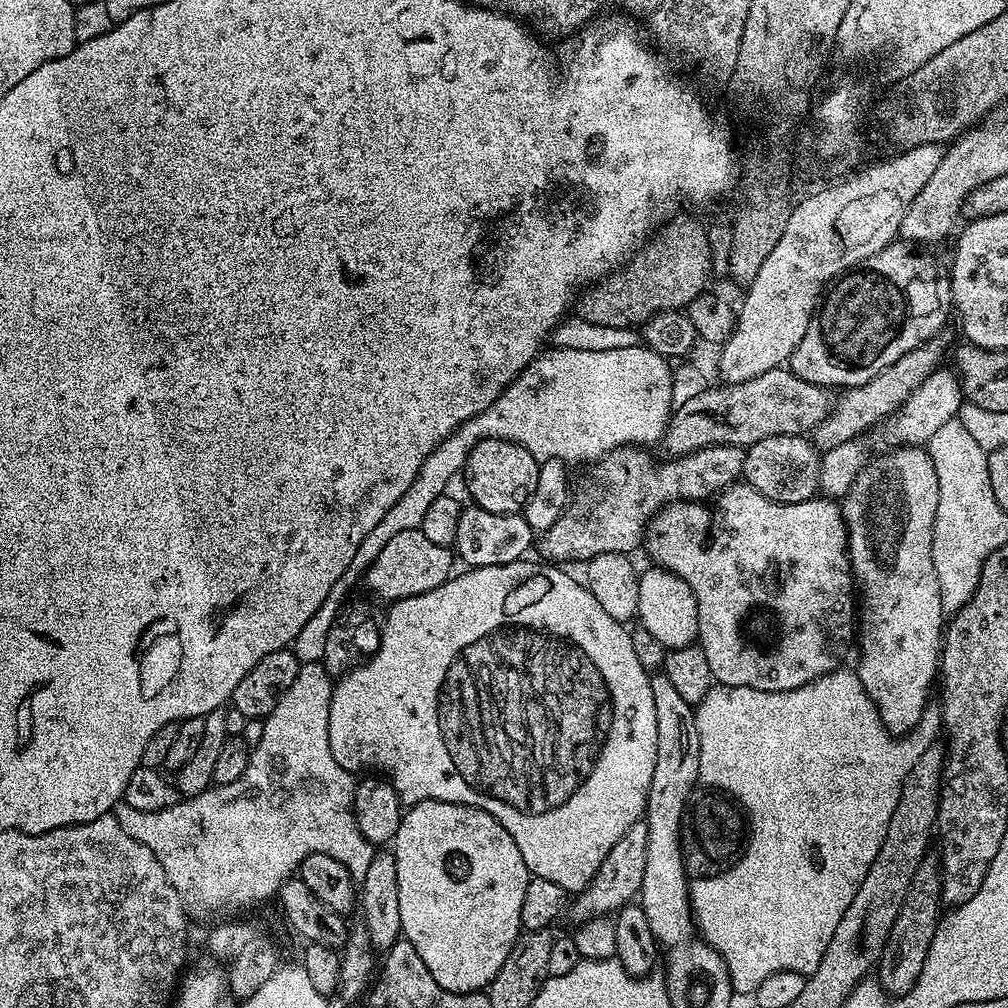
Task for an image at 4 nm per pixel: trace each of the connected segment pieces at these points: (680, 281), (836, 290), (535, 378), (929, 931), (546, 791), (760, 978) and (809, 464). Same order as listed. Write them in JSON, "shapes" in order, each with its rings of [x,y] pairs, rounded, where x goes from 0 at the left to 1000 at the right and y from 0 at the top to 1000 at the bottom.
{"shapes":[[[[683,214],[677,215],[676,218],[670,218],[663,220],[668,220],[668,222],[660,221],[654,227],[654,230],[656,229],[655,238],[651,238],[652,236],[644,237],[618,266],[608,270],[606,274],[599,275],[598,278],[586,283],[582,288],[576,289],[569,302],[570,313],[576,313],[581,319],[589,319],[589,323],[631,325],[638,323],[643,316],[652,313],[655,310],[682,307],[684,300],[695,294],[701,287],[698,285],[701,284],[702,274],[704,275],[706,270],[701,225],[697,221],[694,223],[692,219],[686,218]]],[[[901,240],[883,241],[861,257],[859,264],[842,268],[832,275],[820,287],[796,339],[787,347],[785,369],[822,387],[849,385],[863,379],[863,375],[879,367],[879,363],[891,359],[895,351],[903,351],[903,347],[930,336],[937,316],[945,309],[944,280],[939,269],[933,270],[927,255],[912,248],[917,249]]],[[[621,343],[621,347],[565,347],[564,345],[549,344],[548,349],[545,347],[537,348],[531,357],[527,357],[523,363],[510,374],[507,379],[500,385],[500,390],[489,399],[481,409],[474,410],[470,415],[466,415],[458,424],[446,430],[435,443],[424,452],[421,460],[417,463],[416,470],[411,474],[411,478],[407,482],[407,486],[403,486],[403,490],[399,490],[399,494],[395,494],[395,498],[391,498],[391,502],[387,502],[387,506],[383,510],[383,514],[379,514],[379,518],[375,518],[375,522],[371,522],[371,526],[367,526],[367,530],[363,530],[363,534],[359,538],[359,542],[355,542],[355,550],[351,550],[351,554],[347,554],[347,562],[339,569],[339,573],[335,573],[335,577],[331,577],[331,581],[327,581],[326,596],[333,601],[340,600],[346,594],[345,586],[353,579],[353,574],[360,572],[364,568],[365,563],[371,558],[371,554],[375,554],[375,550],[379,550],[379,546],[383,542],[383,538],[387,538],[387,534],[391,534],[395,530],[399,530],[399,526],[411,526],[416,524],[419,514],[422,513],[423,506],[427,506],[427,498],[431,498],[431,494],[441,491],[444,479],[448,475],[455,473],[460,466],[460,460],[464,456],[464,451],[473,437],[509,437],[512,440],[517,440],[522,446],[526,446],[526,450],[531,452],[533,456],[539,458],[542,456],[558,456],[564,462],[582,461],[584,458],[590,458],[603,451],[604,448],[610,448],[624,442],[647,442],[647,440],[656,436],[659,426],[663,423],[663,415],[667,412],[669,406],[666,401],[666,379],[668,371],[668,362],[664,360],[658,353],[654,353],[648,345],[642,343]]],[[[922,847],[915,851],[915,855],[911,855],[907,875],[903,875],[903,883],[899,883],[895,903],[891,903],[887,919],[883,919],[879,938],[873,947],[871,975],[882,988],[897,988],[911,974],[911,966],[919,954],[919,946],[923,942],[929,922],[933,920],[935,912],[933,901],[935,902],[933,851],[932,848]]],[[[521,554],[521,555],[518,555],[518,556],[511,556],[511,557],[510,557],[510,558],[506,558],[506,559],[505,559],[505,560],[503,560],[503,561],[502,561],[502,562],[478,562],[478,563],[477,563],[477,563],[464,563],[464,564],[463,564],[463,565],[460,565],[460,568],[458,568],[458,569],[457,569],[457,571],[455,571],[455,569],[452,569],[452,570],[449,570],[449,571],[448,571],[448,572],[447,572],[447,573],[446,573],[446,574],[444,574],[444,575],[443,575],[443,576],[442,576],[442,577],[438,577],[438,581],[435,581],[435,582],[434,582],[434,583],[432,583],[432,584],[431,584],[431,585],[427,585],[427,586],[426,586],[426,587],[424,587],[424,588],[423,588],[423,589],[411,589],[411,590],[410,590],[410,591],[408,591],[408,592],[407,592],[407,593],[399,593],[399,594],[398,594],[398,595],[394,595],[394,596],[392,596],[392,598],[390,598],[390,599],[389,599],[389,600],[388,600],[388,602],[386,602],[386,603],[389,603],[389,604],[387,604],[387,605],[386,605],[386,607],[385,607],[385,612],[383,612],[383,613],[382,613],[382,612],[380,612],[380,615],[379,615],[379,626],[378,626],[378,628],[377,628],[377,643],[376,643],[376,645],[374,645],[374,647],[373,647],[373,648],[371,648],[371,649],[370,649],[370,650],[369,650],[369,651],[368,651],[368,653],[366,653],[366,654],[365,654],[365,655],[362,655],[362,656],[360,656],[360,657],[358,657],[358,658],[356,658],[356,659],[354,659],[354,660],[353,660],[353,662],[352,662],[352,663],[350,663],[350,664],[349,664],[349,666],[348,666],[348,667],[342,667],[342,668],[341,668],[341,670],[340,670],[340,671],[338,671],[338,672],[336,672],[336,674],[334,674],[334,675],[333,675],[333,676],[332,676],[332,679],[331,679],[331,682],[330,682],[330,685],[329,685],[329,695],[328,695],[328,696],[327,696],[327,712],[326,712],[326,713],[325,713],[325,727],[326,727],[326,728],[327,728],[327,748],[331,748],[331,756],[335,756],[335,760],[339,760],[339,761],[340,761],[340,762],[341,762],[341,763],[343,763],[343,764],[344,764],[344,766],[347,766],[347,767],[350,767],[350,768],[353,768],[353,767],[356,767],[356,766],[355,766],[355,764],[356,764],[356,762],[374,762],[374,764],[375,764],[375,765],[377,765],[377,766],[374,766],[374,767],[377,767],[377,768],[380,768],[380,769],[381,769],[381,770],[382,770],[382,771],[383,771],[383,773],[384,773],[384,775],[385,775],[385,777],[386,777],[386,778],[389,778],[389,779],[390,779],[390,780],[391,780],[391,784],[392,784],[392,785],[393,785],[393,787],[394,787],[394,788],[395,788],[395,792],[396,792],[396,793],[397,793],[397,797],[398,797],[398,799],[401,799],[401,800],[408,800],[408,799],[410,799],[410,798],[418,798],[418,797],[419,797],[419,795],[421,795],[421,794],[438,794],[438,795],[438,795],[438,796],[446,796],[446,797],[447,797],[447,798],[465,798],[465,799],[466,799],[466,801],[467,801],[467,802],[477,802],[477,803],[478,803],[478,804],[482,804],[482,808],[486,808],[486,809],[487,809],[487,810],[490,810],[490,811],[491,811],[491,812],[492,812],[492,813],[493,813],[493,815],[494,815],[494,816],[496,816],[496,817],[498,817],[498,818],[500,818],[500,822],[501,822],[501,823],[502,823],[502,827],[506,827],[506,831],[510,831],[510,839],[514,839],[514,840],[515,840],[515,841],[516,841],[516,842],[517,842],[517,843],[518,843],[518,855],[522,855],[522,856],[523,856],[523,857],[524,857],[524,863],[525,863],[525,866],[528,866],[528,867],[530,867],[530,868],[531,868],[531,869],[533,869],[533,870],[534,870],[534,871],[546,871],[546,872],[547,872],[547,873],[554,873],[554,874],[559,874],[559,876],[560,876],[560,877],[561,877],[561,878],[563,878],[563,880],[563,880],[563,881],[564,881],[564,882],[567,882],[567,881],[568,881],[568,882],[567,882],[567,883],[568,883],[568,884],[569,884],[569,885],[570,885],[570,886],[573,886],[573,887],[574,887],[574,886],[575,886],[575,884],[576,884],[576,883],[577,883],[577,882],[578,882],[578,881],[579,881],[579,878],[580,878],[580,876],[581,876],[581,875],[582,875],[582,874],[584,874],[584,873],[588,873],[588,872],[589,872],[589,871],[590,871],[590,870],[591,870],[591,864],[592,864],[592,863],[593,863],[593,859],[597,859],[597,851],[601,851],[601,847],[602,847],[602,846],[603,846],[603,842],[604,842],[604,841],[607,841],[607,840],[608,840],[608,839],[609,839],[609,835],[610,835],[610,834],[611,834],[611,833],[612,833],[612,832],[613,832],[613,831],[617,831],[617,827],[621,827],[621,823],[625,823],[625,819],[629,819],[629,815],[630,815],[630,814],[631,814],[631,813],[633,813],[633,813],[636,813],[636,811],[638,811],[638,810],[639,810],[639,809],[640,809],[640,806],[641,806],[641,803],[642,803],[642,800],[643,800],[643,785],[644,785],[644,784],[645,784],[645,776],[646,776],[646,775],[647,775],[647,773],[648,773],[648,772],[649,772],[649,756],[650,756],[650,755],[651,755],[651,753],[652,753],[652,752],[653,752],[653,718],[652,718],[652,717],[650,717],[650,716],[649,716],[649,685],[648,685],[648,684],[647,684],[647,671],[646,671],[646,670],[645,670],[645,667],[644,667],[644,664],[641,664],[641,663],[639,663],[639,662],[638,662],[638,661],[637,661],[637,657],[633,657],[633,652],[632,652],[632,651],[630,651],[630,649],[629,649],[629,637],[628,637],[628,636],[627,636],[627,628],[626,628],[626,626],[624,626],[624,624],[623,624],[623,623],[622,623],[622,622],[620,622],[620,620],[618,620],[618,619],[614,619],[614,618],[613,618],[613,617],[612,617],[612,615],[610,615],[610,614],[609,614],[609,613],[605,613],[605,609],[601,609],[601,605],[597,605],[597,601],[596,601],[596,600],[595,600],[595,598],[593,598],[593,593],[589,593],[589,589],[585,589],[585,585],[584,585],[584,584],[583,584],[583,582],[581,582],[581,581],[580,581],[580,580],[579,580],[579,579],[578,579],[578,578],[576,578],[576,576],[575,576],[575,579],[574,579],[574,577],[573,577],[573,576],[571,576],[571,575],[570,575],[570,573],[569,573],[569,572],[567,572],[567,571],[566,571],[566,569],[565,569],[565,568],[563,568],[563,567],[559,567],[559,565],[558,565],[558,564],[556,564],[556,563],[559,563],[559,563],[556,563],[556,562],[553,562],[553,561],[552,561],[552,560],[551,560],[551,559],[548,559],[548,558],[535,558],[535,559],[536,559],[536,560],[531,560],[531,558],[530,558],[530,557],[528,557],[528,554]]],[[[840,661],[831,662],[817,671],[813,671],[805,679],[779,687],[761,687],[740,681],[707,678],[700,692],[696,692],[696,696],[689,699],[689,703],[694,737],[693,777],[721,788],[737,803],[744,818],[744,828],[741,830],[740,840],[733,855],[727,861],[711,869],[686,874],[685,888],[688,917],[698,936],[703,937],[709,944],[718,949],[727,981],[731,985],[749,986],[752,978],[756,978],[756,974],[760,974],[764,966],[773,964],[804,966],[812,958],[812,954],[815,954],[815,946],[819,946],[819,938],[823,938],[823,931],[827,931],[827,923],[831,923],[831,915],[835,915],[835,907],[839,907],[839,899],[847,895],[847,887],[851,879],[855,879],[855,871],[859,871],[863,855],[867,855],[867,851],[871,851],[871,843],[875,843],[875,831],[879,831],[879,819],[883,819],[887,800],[891,800],[891,788],[895,788],[895,776],[899,776],[899,768],[903,768],[907,756],[911,756],[911,748],[915,748],[915,744],[930,737],[932,730],[929,729],[934,729],[933,704],[929,700],[918,702],[915,712],[904,726],[894,730],[886,728],[877,719],[867,696],[859,688],[853,671]]],[[[801,432],[756,435],[756,438],[742,441],[739,447],[737,475],[752,490],[768,498],[800,498],[811,491],[813,482],[813,453],[814,449]]]]}

